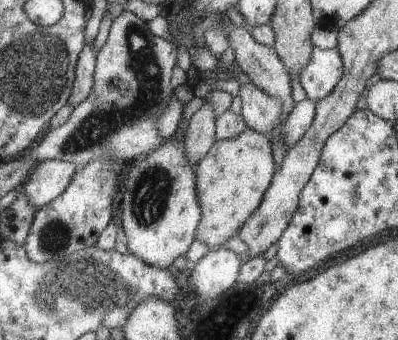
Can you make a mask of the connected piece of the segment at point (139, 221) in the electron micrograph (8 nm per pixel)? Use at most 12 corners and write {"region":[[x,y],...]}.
{"region":[[184,141],[124,174],[128,251],[168,270],[201,224]]}

